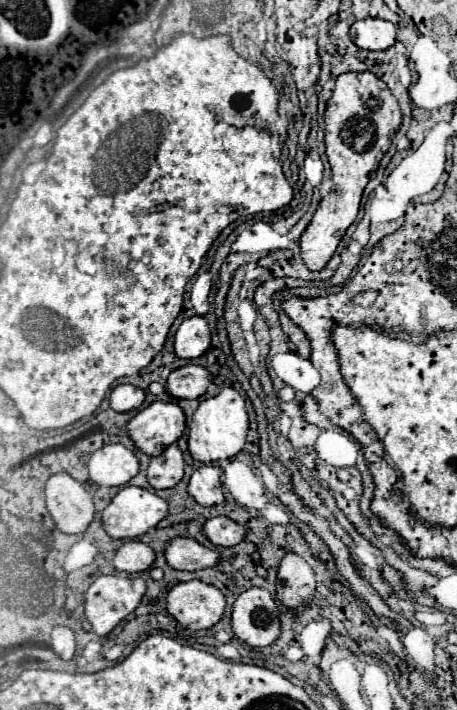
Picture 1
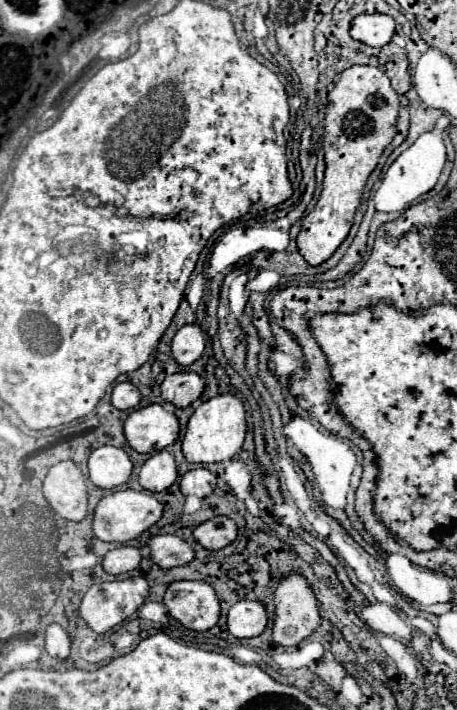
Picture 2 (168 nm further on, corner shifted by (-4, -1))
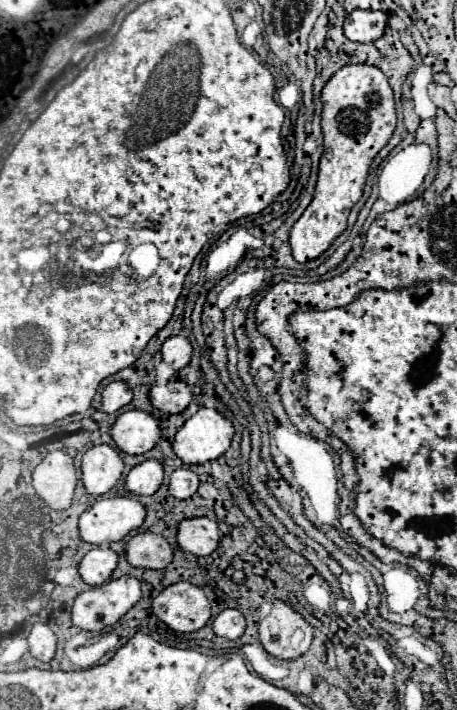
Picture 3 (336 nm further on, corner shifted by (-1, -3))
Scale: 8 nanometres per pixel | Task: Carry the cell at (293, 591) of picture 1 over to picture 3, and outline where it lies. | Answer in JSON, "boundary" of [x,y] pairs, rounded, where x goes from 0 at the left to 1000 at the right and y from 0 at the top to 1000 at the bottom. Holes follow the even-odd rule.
{"boundary":[[[600,845],[595,862],[569,873],[569,904],[604,927],[639,930],[674,918],[687,885],[621,845]]]}

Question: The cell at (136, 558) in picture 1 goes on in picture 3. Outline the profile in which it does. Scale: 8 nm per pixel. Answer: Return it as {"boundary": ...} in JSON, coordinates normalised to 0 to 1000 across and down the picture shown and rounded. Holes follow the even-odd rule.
{"boundary":[[[219,769],[219,772],[197,775],[179,786],[171,806],[175,806],[175,811],[184,814],[188,823],[219,825],[219,823],[241,817],[245,806],[258,800],[258,792],[263,792],[258,777],[249,777],[241,769]]]}

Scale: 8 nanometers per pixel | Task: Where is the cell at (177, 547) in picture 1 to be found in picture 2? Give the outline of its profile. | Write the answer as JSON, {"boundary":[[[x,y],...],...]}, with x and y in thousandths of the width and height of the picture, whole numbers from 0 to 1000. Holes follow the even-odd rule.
{"boundary":[[[344,752],[322,763],[326,786],[352,800],[383,800],[414,794],[427,786],[422,772],[383,752]]]}

